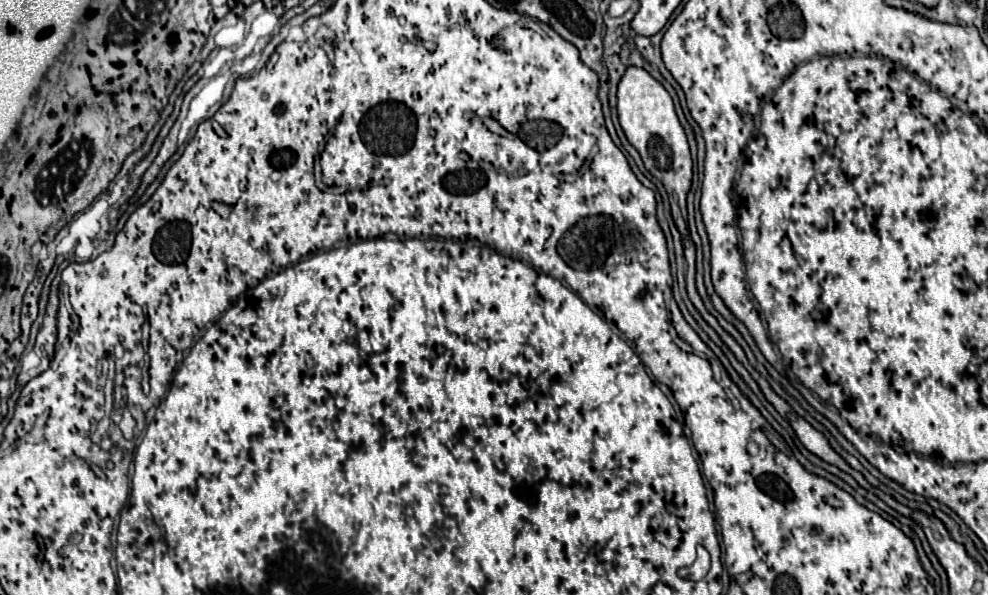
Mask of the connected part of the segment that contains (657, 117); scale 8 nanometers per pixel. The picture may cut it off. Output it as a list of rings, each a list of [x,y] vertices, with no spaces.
[[[628,67],[618,85],[618,119],[626,139],[640,153],[646,169],[662,181],[668,193],[673,218],[687,219],[686,198],[692,181],[692,157],[684,127],[678,121],[668,91],[648,71],[640,67]]]

